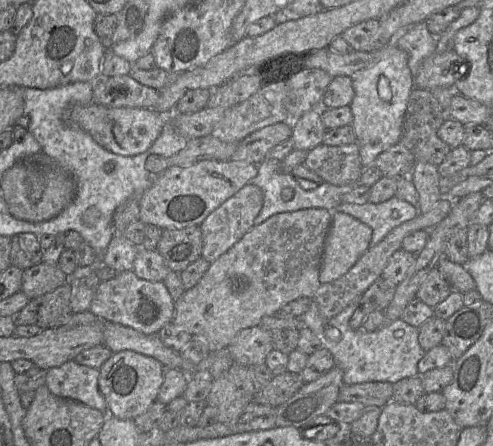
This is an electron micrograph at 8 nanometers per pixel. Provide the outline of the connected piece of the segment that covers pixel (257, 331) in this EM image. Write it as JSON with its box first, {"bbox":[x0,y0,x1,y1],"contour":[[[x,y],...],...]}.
{"bbox":[227,325,273,364],"contour":[[[260,325],[242,329],[227,347],[236,364],[262,364],[273,350],[271,333]]]}

